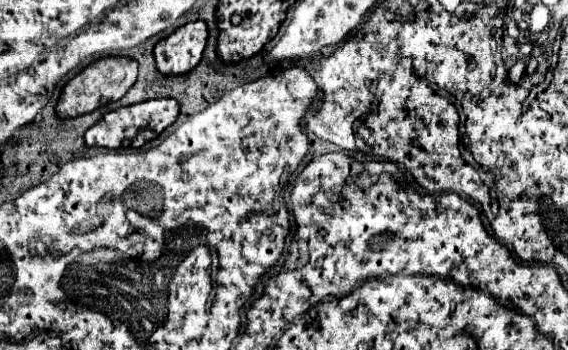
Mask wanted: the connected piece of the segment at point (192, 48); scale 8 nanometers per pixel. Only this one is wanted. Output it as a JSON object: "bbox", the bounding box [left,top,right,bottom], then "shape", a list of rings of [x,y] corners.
{"bbox":[155,21,207,75],"shape":[[[203,21],[187,23],[155,45],[155,65],[163,75],[189,73],[201,61],[207,41],[207,27]]]}

